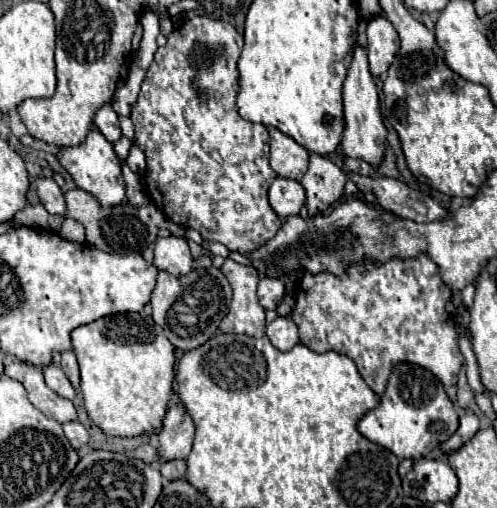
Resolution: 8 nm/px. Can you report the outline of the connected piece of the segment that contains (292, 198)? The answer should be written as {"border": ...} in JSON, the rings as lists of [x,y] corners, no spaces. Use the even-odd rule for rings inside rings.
{"border":[[[276,178],[268,190],[268,200],[280,218],[296,216],[306,202],[306,194],[300,182],[290,178]]]}

